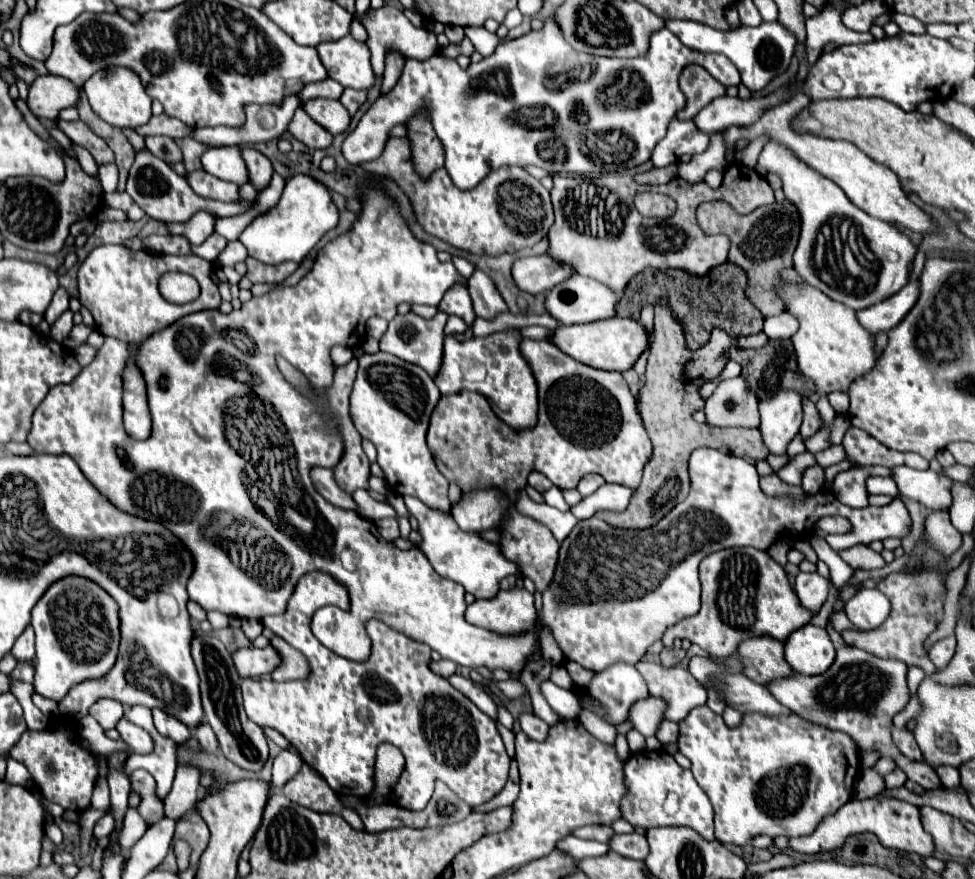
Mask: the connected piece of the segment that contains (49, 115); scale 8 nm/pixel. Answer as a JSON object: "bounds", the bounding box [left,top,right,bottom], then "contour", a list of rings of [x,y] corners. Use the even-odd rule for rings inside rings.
{"bounds":[27,76,77,120],"contour":[[[39,76],[29,86],[27,106],[37,118],[55,120],[61,108],[75,106],[77,102],[77,86],[61,76]]]}

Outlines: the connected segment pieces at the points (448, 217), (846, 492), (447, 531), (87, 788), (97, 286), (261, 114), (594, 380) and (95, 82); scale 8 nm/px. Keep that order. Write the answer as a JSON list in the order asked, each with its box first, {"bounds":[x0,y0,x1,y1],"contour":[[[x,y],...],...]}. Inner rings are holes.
[{"bounds":[361,138,553,256],"contour":[[[389,138],[387,146],[383,150],[383,154],[373,160],[373,162],[365,162],[361,164],[361,168],[393,178],[397,182],[397,186],[407,194],[407,198],[411,200],[413,212],[417,216],[417,222],[423,226],[425,232],[429,232],[431,236],[477,256],[499,256],[505,252],[517,252],[521,248],[531,248],[533,244],[537,244],[543,234],[549,232],[551,224],[553,224],[553,208],[551,208],[551,198],[549,198],[549,190],[541,186],[539,180],[535,180],[533,176],[529,176],[521,166],[503,166],[495,172],[491,172],[477,188],[473,190],[459,190],[445,168],[435,170],[429,178],[421,178],[415,170],[413,164],[413,154],[411,154],[411,142],[409,138]]]},{"bounds":[833,466,892,508],"contour":[[[851,466],[847,472],[839,472],[833,480],[833,492],[843,504],[851,504],[861,508],[867,504],[867,488],[865,480],[870,474],[892,476],[891,469],[884,466]]]},{"bounds":[403,496,523,598],"contour":[[[405,496],[403,500],[405,500],[407,510],[419,522],[419,534],[421,534],[419,550],[423,550],[423,554],[429,558],[431,566],[435,568],[435,572],[439,576],[459,582],[475,598],[493,598],[499,592],[499,582],[505,576],[511,576],[511,574],[523,576],[523,572],[519,572],[519,564],[511,564],[511,560],[507,560],[503,556],[499,544],[493,544],[493,542],[481,538],[479,532],[463,532],[455,524],[451,514],[429,508],[419,498]]]},{"bounds":[11,726,99,812],"contour":[[[71,726],[45,728],[45,730],[25,730],[21,740],[13,746],[11,758],[25,764],[31,772],[33,782],[39,786],[49,802],[59,804],[65,810],[81,812],[91,802],[91,792],[99,776],[95,756],[79,744],[79,730]]]},{"bounds":[79,246,221,342],"contour":[[[99,246],[79,268],[79,300],[93,312],[96,327],[105,337],[143,342],[151,332],[157,332],[191,312],[219,308],[221,296],[211,278],[211,268],[213,264],[199,256],[169,256],[125,246]],[[163,272],[191,274],[201,284],[201,296],[189,304],[167,302],[157,290],[157,280]]]},{"bounds":[191,96,299,146],"contour":[[[287,96],[283,104],[249,104],[245,108],[247,122],[243,128],[197,128],[193,130],[191,138],[205,144],[205,146],[225,146],[225,144],[255,144],[279,138],[289,122],[293,120],[295,110],[299,108],[297,96]]]},{"bounds":[427,340,651,502],"contour":[[[525,340],[525,344],[521,344],[521,354],[527,360],[527,364],[533,368],[531,372],[539,386],[537,424],[527,430],[511,428],[509,424],[499,420],[499,416],[495,416],[487,398],[483,398],[483,394],[477,392],[459,392],[453,396],[441,396],[437,408],[431,414],[427,444],[443,476],[449,482],[455,480],[463,492],[481,486],[503,488],[513,502],[515,502],[515,492],[525,486],[531,470],[543,472],[559,488],[575,488],[577,482],[591,472],[601,474],[607,482],[637,488],[641,484],[643,468],[651,458],[651,438],[643,428],[643,418],[637,412],[635,396],[629,392],[629,386],[623,380],[621,372],[607,372],[607,370],[595,370],[591,366],[585,366],[563,354],[553,344],[547,344],[547,340],[539,340],[539,342]],[[555,422],[561,422],[561,432],[555,426]]]},{"bounds":[83,66,151,128],"contour":[[[123,66],[105,68],[103,72],[97,72],[87,80],[83,90],[89,98],[89,104],[91,104],[93,112],[101,120],[109,122],[111,126],[137,128],[141,124],[149,122],[149,118],[151,118],[151,98],[147,96],[139,76],[135,76],[135,72],[131,72],[129,68],[123,68]]]}]

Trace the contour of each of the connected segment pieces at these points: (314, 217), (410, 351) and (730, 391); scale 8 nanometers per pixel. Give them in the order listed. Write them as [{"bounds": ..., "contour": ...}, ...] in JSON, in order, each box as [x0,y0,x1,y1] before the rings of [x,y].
[{"bounds":[239,176,339,264],"contour":[[[291,176],[287,180],[283,196],[275,208],[257,216],[239,236],[245,244],[247,252],[265,262],[265,264],[281,264],[285,260],[301,262],[311,248],[339,222],[339,210],[331,198],[331,190],[317,182],[311,176]]]},{"bounds":[379,311,448,378],"contour":[[[439,311],[432,319],[415,316],[415,312],[397,314],[389,322],[389,328],[387,328],[385,336],[379,340],[379,348],[383,352],[399,356],[401,360],[407,360],[411,364],[417,364],[417,366],[425,368],[435,378],[439,374],[439,360],[443,360],[444,327],[448,317],[443,311]]]},{"bounds":[705,376,759,428],"contour":[[[743,376],[723,380],[713,396],[705,402],[709,426],[719,428],[757,428],[759,410],[757,396],[747,390]]]}]

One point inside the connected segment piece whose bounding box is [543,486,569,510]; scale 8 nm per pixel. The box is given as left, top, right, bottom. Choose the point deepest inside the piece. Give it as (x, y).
(553, 497)

